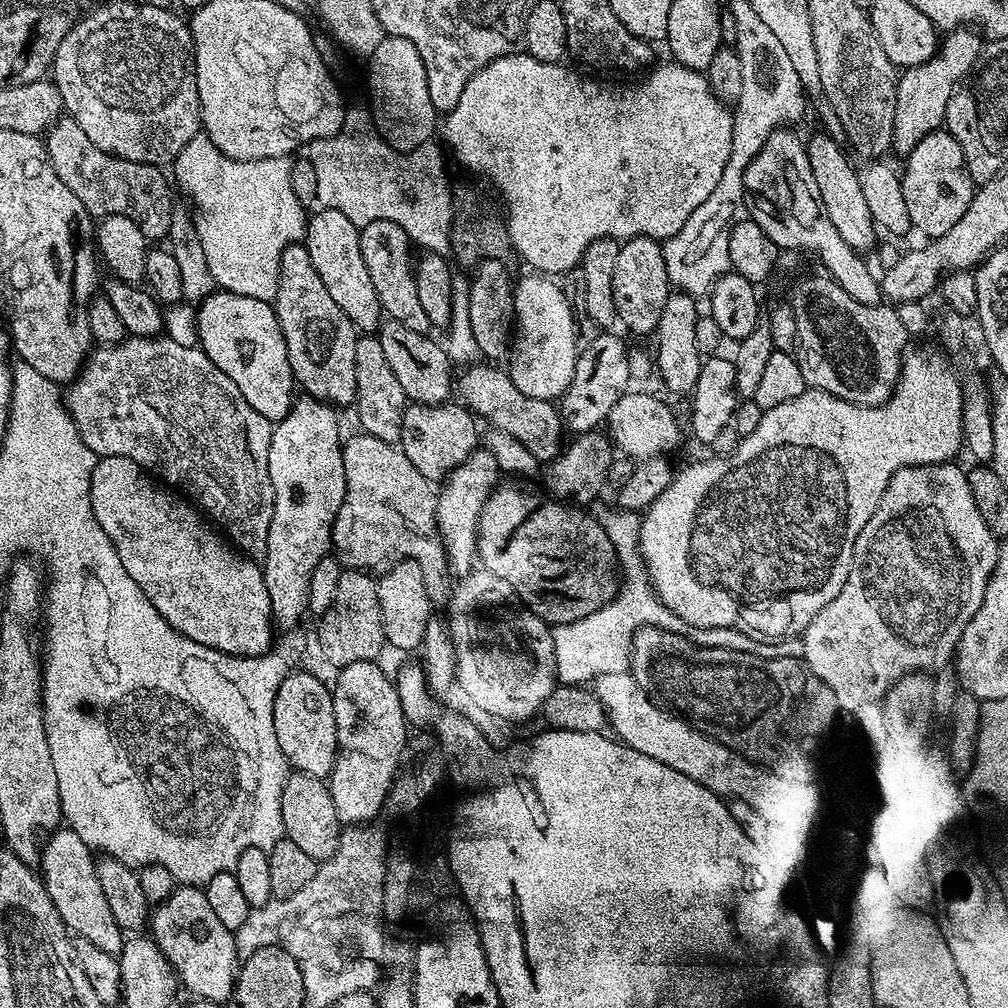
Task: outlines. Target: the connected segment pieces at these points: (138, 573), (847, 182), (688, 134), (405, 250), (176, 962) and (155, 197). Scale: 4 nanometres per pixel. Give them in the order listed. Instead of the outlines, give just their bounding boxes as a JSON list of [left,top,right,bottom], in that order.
[[90,456,274,656],[806,132,878,254],[444,54,734,274],[360,220,434,333],[150,886,238,1005],[44,116,176,242]]

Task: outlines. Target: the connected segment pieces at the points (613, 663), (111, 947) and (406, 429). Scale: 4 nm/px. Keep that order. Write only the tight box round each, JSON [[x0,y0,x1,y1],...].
[[552,584,804,686],[38,826,126,954],[398,403,480,482]]

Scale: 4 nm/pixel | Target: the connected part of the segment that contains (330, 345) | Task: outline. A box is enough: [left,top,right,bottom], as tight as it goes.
[274,242,358,405]

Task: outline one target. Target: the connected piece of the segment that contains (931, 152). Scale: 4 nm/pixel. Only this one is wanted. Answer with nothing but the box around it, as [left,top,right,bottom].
[900,130,974,238]

